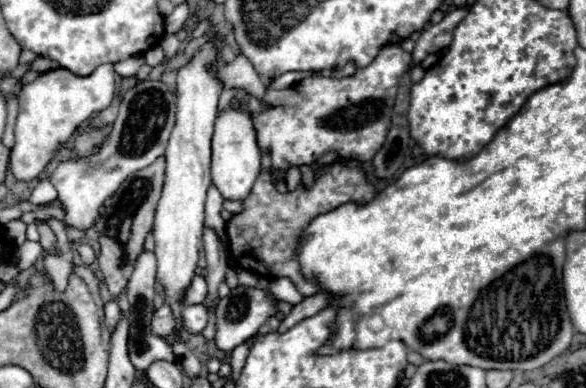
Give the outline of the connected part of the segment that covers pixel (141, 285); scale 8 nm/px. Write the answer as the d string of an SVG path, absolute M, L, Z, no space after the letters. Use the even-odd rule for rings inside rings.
M141 252L141 256L137 258L137 264L135 264L135 270L129 278L129 284L127 284L127 294L129 294L129 302L131 302L131 310L129 310L129 324L131 324L129 360L137 370L147 370L155 360L167 360L167 362L175 360L171 344L151 332L151 318L155 312L155 272L157 272L155 254Z

